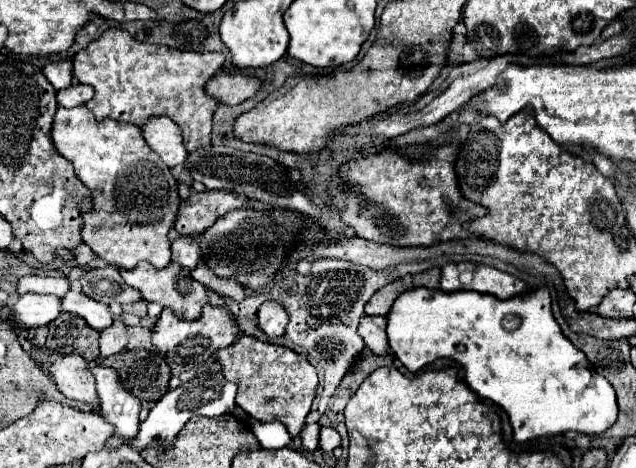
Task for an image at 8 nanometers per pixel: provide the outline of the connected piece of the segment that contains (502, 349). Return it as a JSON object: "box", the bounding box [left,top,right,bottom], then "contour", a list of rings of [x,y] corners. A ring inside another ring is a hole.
{"box":[387,286,617,442],"contour":[[[547,286],[507,300],[471,290],[447,294],[415,288],[403,292],[387,316],[387,340],[409,372],[417,372],[437,358],[457,360],[465,368],[469,388],[507,412],[517,442],[569,430],[601,434],[617,420],[613,386],[563,336],[551,314]],[[505,320],[515,320],[519,326],[507,330]]]}

